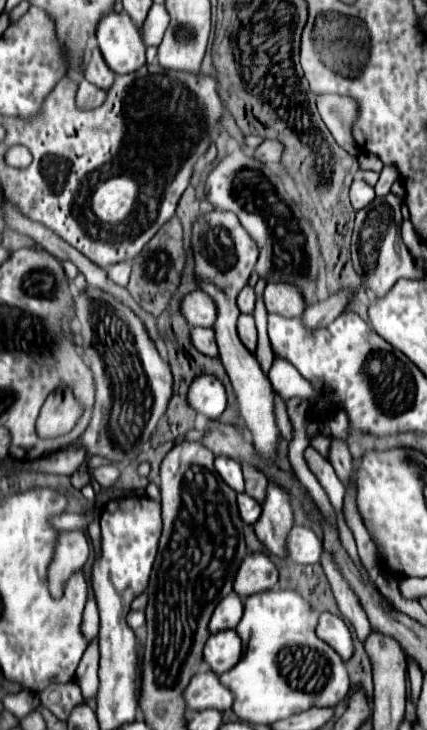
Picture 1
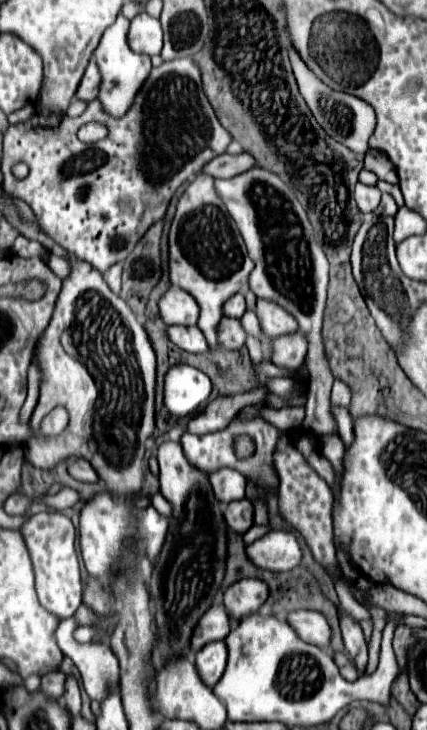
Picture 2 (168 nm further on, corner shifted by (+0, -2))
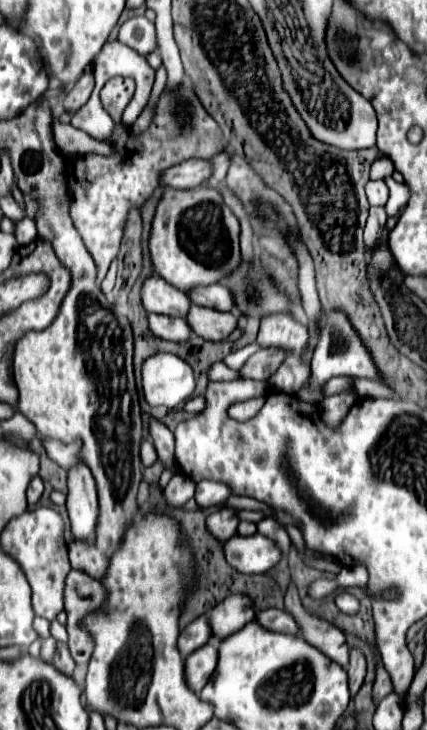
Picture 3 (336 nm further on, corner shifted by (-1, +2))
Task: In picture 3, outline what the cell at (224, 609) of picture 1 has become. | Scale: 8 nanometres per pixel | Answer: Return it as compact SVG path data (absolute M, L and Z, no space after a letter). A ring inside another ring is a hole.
M199 616L185 630L181 630L179 642L177 642L179 654L183 654L183 658L187 658L191 652L195 652L203 644L207 644L209 638L211 638L211 628L207 622L207 616Z

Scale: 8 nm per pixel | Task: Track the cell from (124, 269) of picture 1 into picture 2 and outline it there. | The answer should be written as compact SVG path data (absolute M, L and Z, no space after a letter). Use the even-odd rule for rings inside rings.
M114 264L106 274L104 274L106 284L110 286L112 292L120 294L120 282L122 282L122 264Z

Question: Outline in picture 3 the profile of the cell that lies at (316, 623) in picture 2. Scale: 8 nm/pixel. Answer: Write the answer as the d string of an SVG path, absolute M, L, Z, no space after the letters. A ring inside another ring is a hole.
M277 608L259 610L255 620L267 630L279 630L279 632L285 632L285 634L299 634L297 622L285 610L277 610Z

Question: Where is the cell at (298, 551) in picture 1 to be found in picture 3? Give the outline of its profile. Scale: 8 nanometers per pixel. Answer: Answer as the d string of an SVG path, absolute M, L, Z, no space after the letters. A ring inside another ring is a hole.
M259 532L253 536L235 534L235 538L229 538L223 544L223 552L229 566L241 574L263 574L281 558L281 550L275 542Z

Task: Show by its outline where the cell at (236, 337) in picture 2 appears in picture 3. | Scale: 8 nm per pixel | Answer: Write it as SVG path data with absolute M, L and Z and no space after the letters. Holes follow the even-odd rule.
M191 304L191 310L187 312L185 320L197 336L213 342L225 340L237 326L237 316L233 312L219 312L197 304Z

